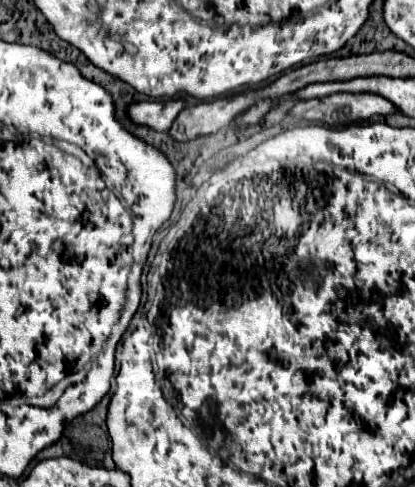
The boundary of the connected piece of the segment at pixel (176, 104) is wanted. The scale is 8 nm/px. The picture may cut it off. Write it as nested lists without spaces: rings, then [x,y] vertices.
[[[181,98],[137,102],[137,104],[131,104],[129,116],[137,124],[147,124],[149,128],[153,128],[157,132],[167,132],[183,108],[185,108],[185,100],[181,100]]]

